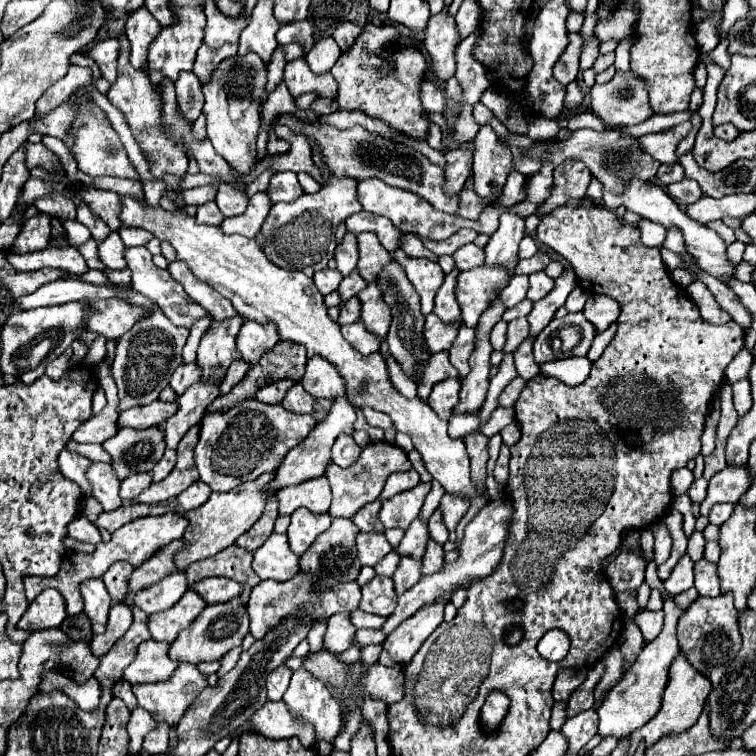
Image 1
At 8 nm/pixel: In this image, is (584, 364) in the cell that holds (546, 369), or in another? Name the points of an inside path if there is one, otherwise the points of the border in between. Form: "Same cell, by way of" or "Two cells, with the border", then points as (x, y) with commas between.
Same cell, by way of (565, 370)

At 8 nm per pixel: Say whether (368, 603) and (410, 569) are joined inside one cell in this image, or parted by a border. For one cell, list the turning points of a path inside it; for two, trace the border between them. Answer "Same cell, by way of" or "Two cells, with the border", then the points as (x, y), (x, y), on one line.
Two cells, with the border (392, 577), (393, 587), (395, 588), (396, 594), (399, 595)

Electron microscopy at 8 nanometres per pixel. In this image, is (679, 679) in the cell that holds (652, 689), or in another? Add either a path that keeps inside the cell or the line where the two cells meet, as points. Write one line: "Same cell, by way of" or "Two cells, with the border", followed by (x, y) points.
Two cells, with the border (628, 737), (632, 735), (632, 732), (635, 732), (638, 728), (652, 720), (660, 711), (662, 696), (669, 682), (671, 665), (681, 653)

